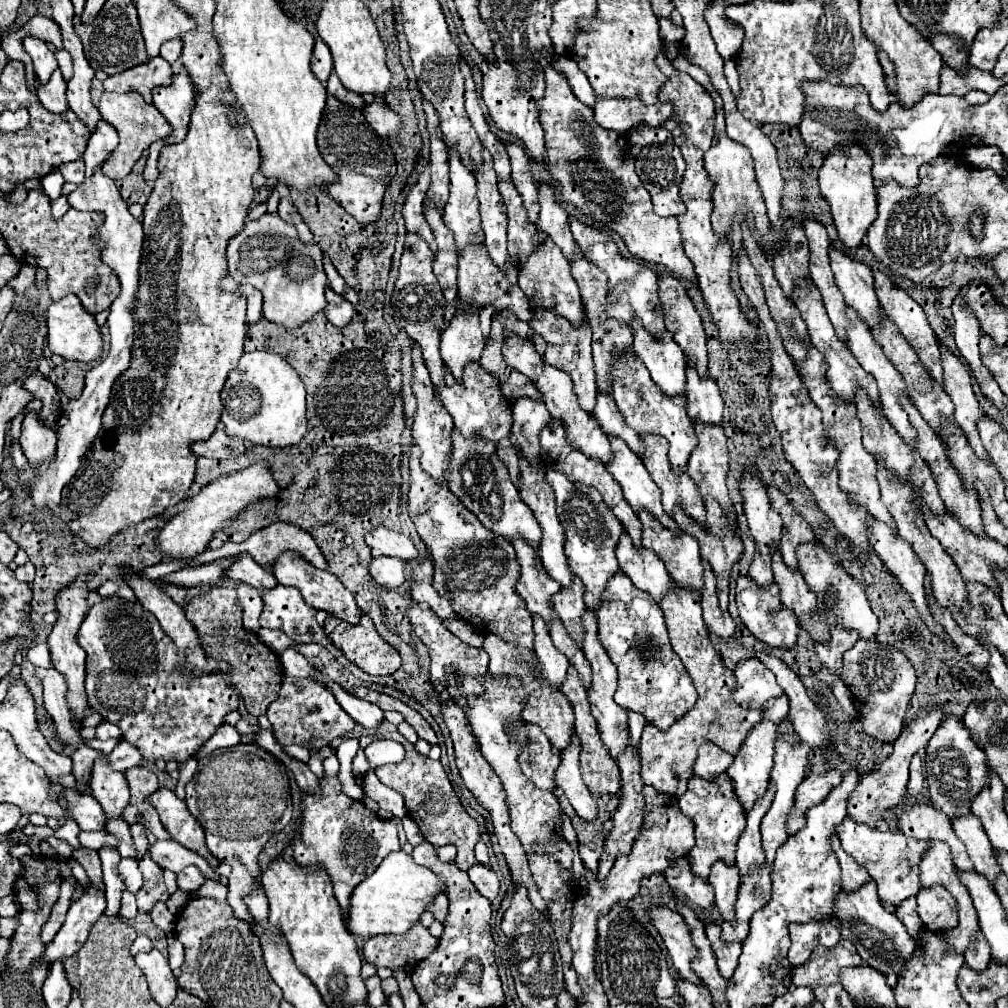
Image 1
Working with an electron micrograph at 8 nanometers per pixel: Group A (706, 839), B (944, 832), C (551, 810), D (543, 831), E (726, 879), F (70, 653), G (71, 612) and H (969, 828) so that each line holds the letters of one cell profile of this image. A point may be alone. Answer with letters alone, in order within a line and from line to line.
A
B
C D
E
F G
H

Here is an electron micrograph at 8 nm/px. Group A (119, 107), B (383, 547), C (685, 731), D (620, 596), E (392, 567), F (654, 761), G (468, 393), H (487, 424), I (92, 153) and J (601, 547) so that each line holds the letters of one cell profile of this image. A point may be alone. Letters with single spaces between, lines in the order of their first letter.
A
B
C F
D
E
G H
I
J

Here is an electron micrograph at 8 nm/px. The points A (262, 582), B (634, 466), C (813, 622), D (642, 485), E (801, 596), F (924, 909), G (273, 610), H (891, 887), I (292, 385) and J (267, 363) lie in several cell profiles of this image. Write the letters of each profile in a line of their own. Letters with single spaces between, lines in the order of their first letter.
A
B D
C E
F
G
H
I J

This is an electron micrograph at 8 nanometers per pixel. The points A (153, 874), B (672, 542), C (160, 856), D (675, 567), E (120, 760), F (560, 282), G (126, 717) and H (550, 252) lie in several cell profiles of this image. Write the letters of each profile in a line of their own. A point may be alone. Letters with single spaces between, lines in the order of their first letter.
A
B D
C
E
F H
G

